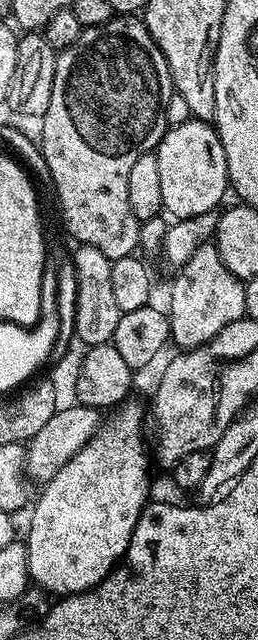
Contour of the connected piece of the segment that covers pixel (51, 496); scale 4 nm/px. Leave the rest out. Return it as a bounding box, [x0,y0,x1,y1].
[25,401,151,596]

